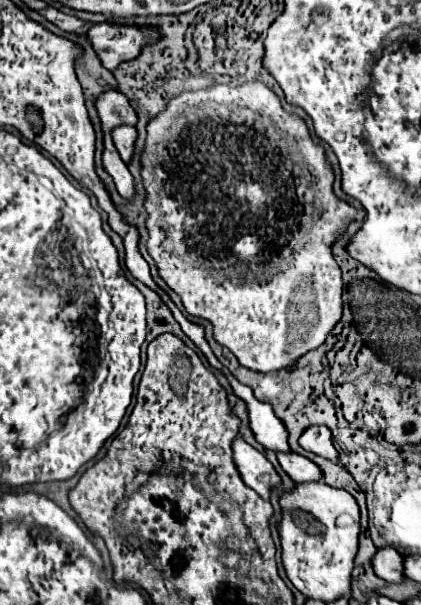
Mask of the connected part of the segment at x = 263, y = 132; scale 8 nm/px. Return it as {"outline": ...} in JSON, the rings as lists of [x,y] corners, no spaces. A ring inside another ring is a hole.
{"outline":[[[216,83],[216,85],[208,87],[208,89],[182,93],[176,99],[172,99],[168,109],[166,109],[166,113],[160,113],[148,125],[146,157],[142,157],[142,165],[144,165],[142,177],[144,177],[146,191],[148,191],[148,199],[146,199],[144,205],[148,209],[148,213],[150,213],[150,217],[146,221],[146,227],[148,227],[148,233],[150,233],[148,251],[150,251],[150,255],[154,257],[154,261],[156,261],[156,265],[160,269],[160,277],[180,295],[180,299],[182,299],[182,303],[184,303],[184,307],[188,309],[190,315],[196,315],[196,317],[212,321],[212,325],[214,325],[214,339],[220,341],[220,345],[228,347],[238,357],[238,361],[244,367],[254,369],[254,371],[262,371],[262,373],[284,369],[284,367],[292,365],[298,359],[298,355],[304,355],[304,351],[316,349],[320,343],[324,343],[328,331],[338,323],[338,319],[342,315],[342,271],[340,271],[338,263],[332,257],[330,245],[332,245],[334,237],[344,231],[348,221],[352,221],[352,219],[354,221],[362,221],[364,219],[364,211],[358,211],[358,209],[350,207],[348,203],[340,201],[332,193],[334,173],[332,173],[330,165],[324,159],[324,147],[312,143],[312,167],[308,167],[308,163],[304,161],[304,155],[300,153],[300,147],[298,147],[300,139],[310,139],[306,123],[300,117],[296,117],[296,115],[288,115],[282,109],[280,99],[276,97],[276,93],[272,89],[268,89],[264,83],[244,83],[244,85],[238,85],[238,87],[228,87],[228,85]],[[162,211],[164,211],[164,229],[158,225],[158,221],[162,219]],[[164,231],[168,235],[168,245],[166,245]],[[172,251],[176,251],[176,255],[186,257],[186,259],[176,257]],[[264,255],[278,257],[278,259],[282,257],[282,259],[286,259],[286,265],[282,265],[276,275],[256,279],[254,277],[256,275],[256,259],[264,259]],[[202,267],[208,267],[208,269],[216,271],[216,275],[240,275],[242,281],[236,279],[236,277],[222,277],[222,279],[218,279],[212,271],[202,269]]]}

